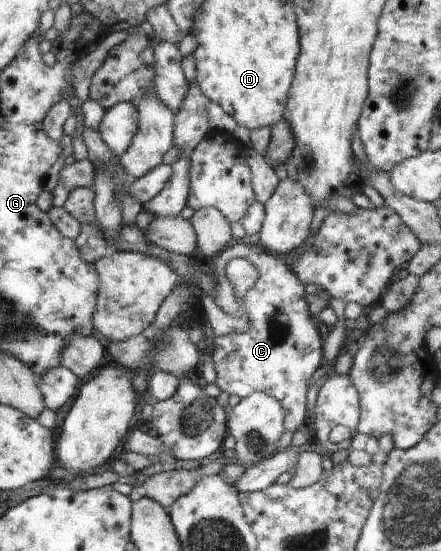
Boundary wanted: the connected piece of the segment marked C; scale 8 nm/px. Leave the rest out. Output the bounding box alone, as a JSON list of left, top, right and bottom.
[213,243,323,434]

